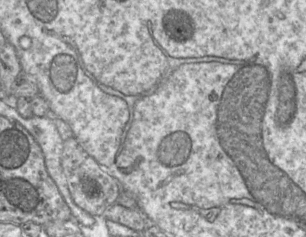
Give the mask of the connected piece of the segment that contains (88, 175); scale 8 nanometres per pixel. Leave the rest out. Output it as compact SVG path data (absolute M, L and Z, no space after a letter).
M73 136L63 141L61 166L75 204L92 216L100 216L117 202L121 187L119 182L108 174L98 162L89 155Z

